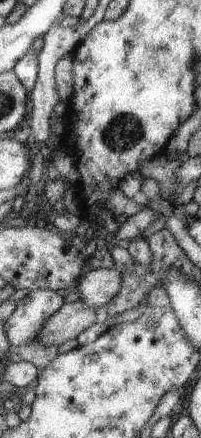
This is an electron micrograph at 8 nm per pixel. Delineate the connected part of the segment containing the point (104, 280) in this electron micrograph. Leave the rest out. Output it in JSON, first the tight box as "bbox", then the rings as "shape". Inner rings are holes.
{"bbox":[74,268,121,308],"shape":[[[87,268],[74,286],[79,293],[79,299],[85,306],[94,308],[106,305],[118,293],[121,287],[121,273],[118,269],[99,270]]]}

